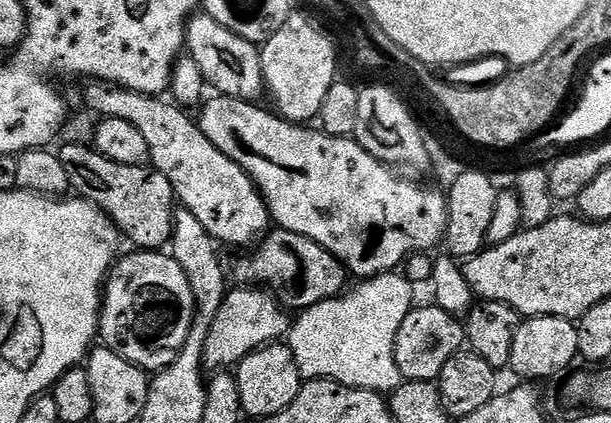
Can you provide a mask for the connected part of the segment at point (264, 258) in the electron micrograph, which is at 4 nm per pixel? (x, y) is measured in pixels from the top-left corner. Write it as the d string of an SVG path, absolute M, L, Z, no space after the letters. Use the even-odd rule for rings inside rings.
M282 230L268 231L250 249L250 252L251 256L243 256L236 262L235 272L233 268L234 279L236 276L239 279L236 281L240 285L262 288L272 293L275 299L288 310L302 310L314 304L319 304L323 300L330 300L340 295L348 287L349 273L342 262L333 254L329 254L329 250L325 250L317 242L313 242L301 234L293 234Z

